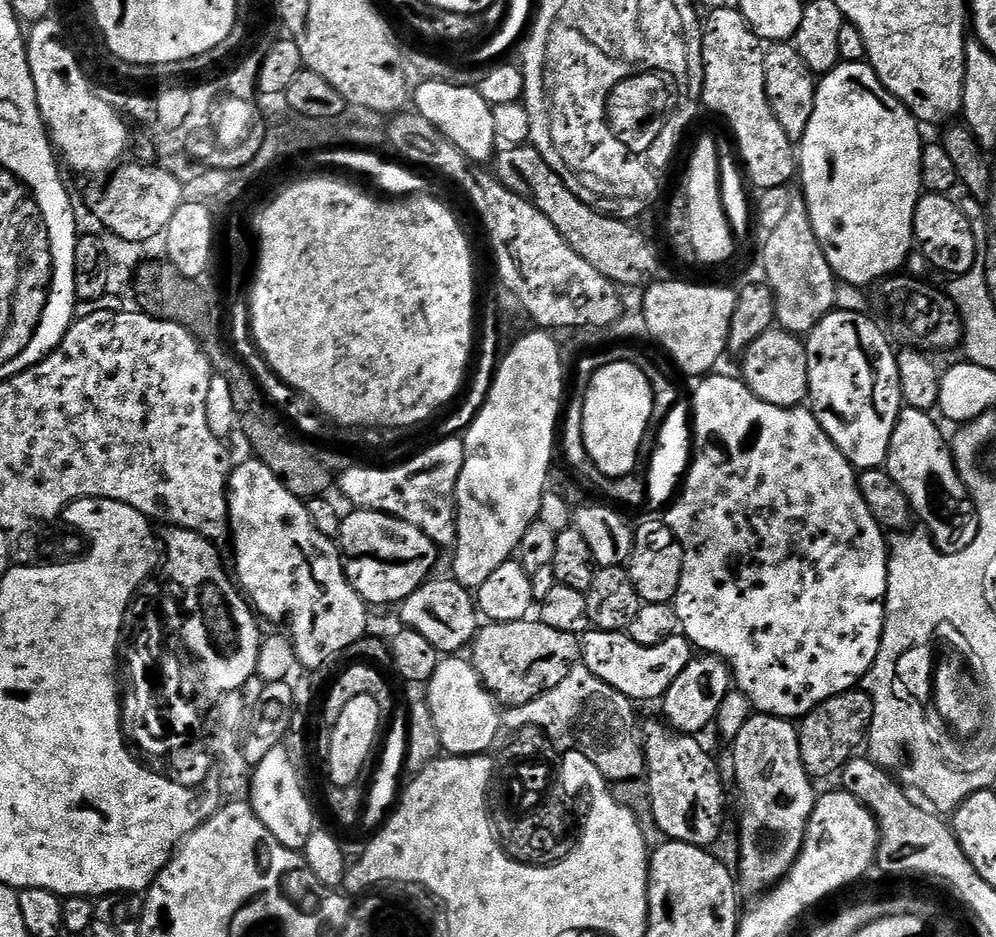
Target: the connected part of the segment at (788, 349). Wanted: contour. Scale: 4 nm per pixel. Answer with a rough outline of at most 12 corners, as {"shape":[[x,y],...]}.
{"shape":[[773,326],[742,353],[762,402],[807,401],[808,349]]}

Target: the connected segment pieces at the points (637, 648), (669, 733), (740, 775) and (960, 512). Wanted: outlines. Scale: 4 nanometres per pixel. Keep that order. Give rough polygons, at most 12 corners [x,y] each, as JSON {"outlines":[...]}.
{"outlines":[[[677,634],[582,636],[582,664],[633,702],[659,701],[694,649]],[[640,733],[648,796],[668,840],[713,847],[726,790],[695,735]],[[797,725],[738,730],[738,884],[763,894],[792,869],[817,791]],[[904,406],[886,471],[940,552],[980,517],[928,412]]]}

